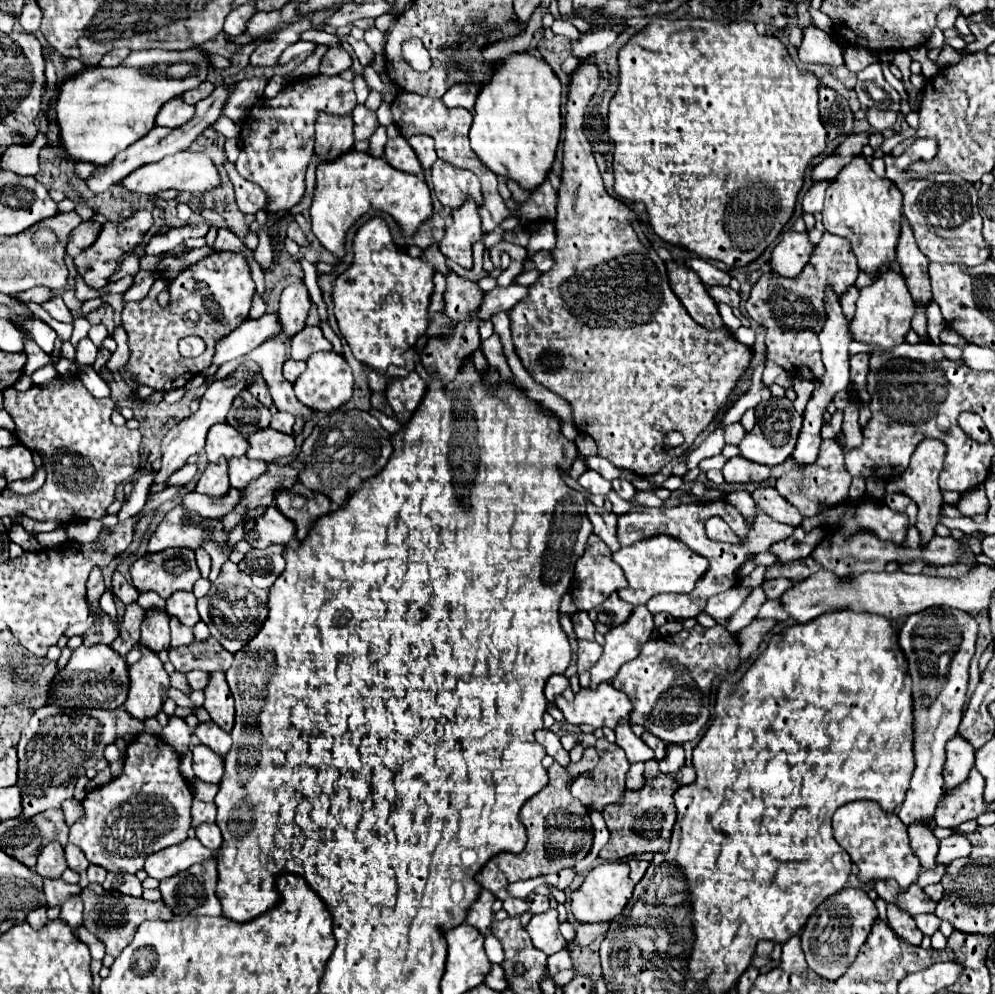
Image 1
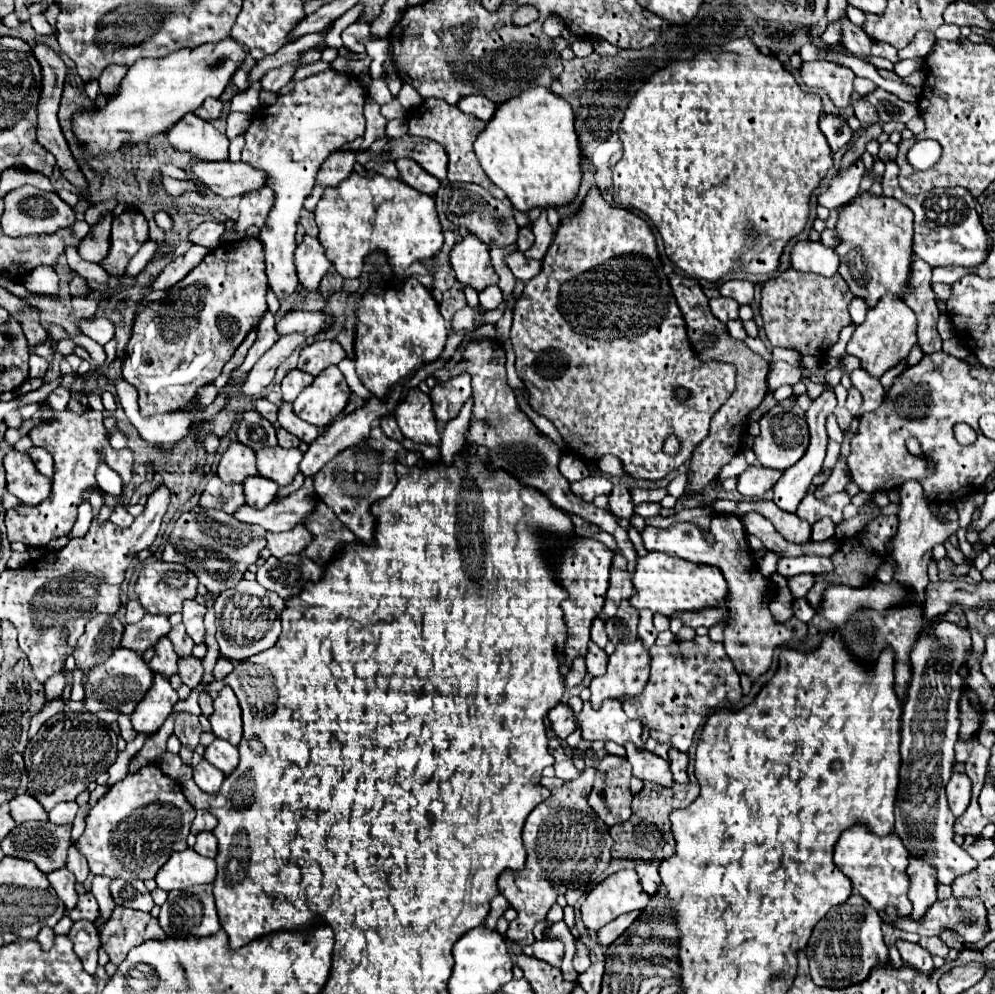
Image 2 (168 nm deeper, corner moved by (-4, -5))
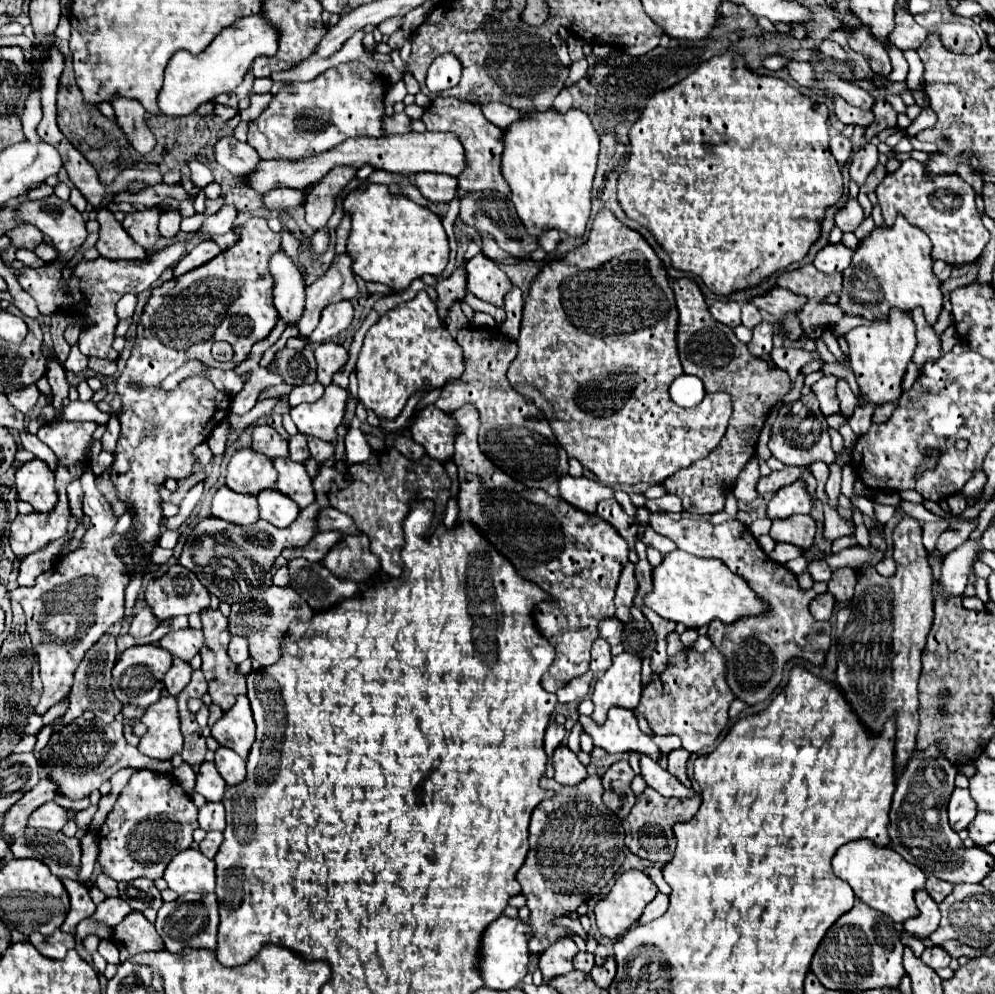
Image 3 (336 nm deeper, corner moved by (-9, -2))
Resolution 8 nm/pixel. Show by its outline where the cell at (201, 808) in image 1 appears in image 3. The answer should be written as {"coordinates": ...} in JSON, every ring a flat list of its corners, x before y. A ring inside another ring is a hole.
{"coordinates":[[205,803,203,807,199,807,197,821,203,831,223,831,225,829,223,803]]}

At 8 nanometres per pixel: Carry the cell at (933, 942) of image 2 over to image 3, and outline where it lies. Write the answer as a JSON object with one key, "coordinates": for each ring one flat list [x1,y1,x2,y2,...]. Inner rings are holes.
{"coordinates":[[931,947,931,949,923,951,921,961,925,961,927,967,933,967,933,971,937,971,941,967,947,967,949,961,951,961,951,957,941,947]]}

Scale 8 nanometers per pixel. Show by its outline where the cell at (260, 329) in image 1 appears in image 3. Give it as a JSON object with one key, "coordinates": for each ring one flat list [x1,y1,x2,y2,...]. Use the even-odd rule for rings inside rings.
{"coordinates":[[341,301,341,303,333,303,333,305,325,307,321,313,319,327,315,329,315,343,329,341,331,337,335,337,343,329,347,329,351,325,351,321,353,321,351,301]]}

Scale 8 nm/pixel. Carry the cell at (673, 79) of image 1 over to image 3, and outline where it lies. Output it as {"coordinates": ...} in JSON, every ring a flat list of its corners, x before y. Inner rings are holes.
{"coordinates":[[723,53,701,67,693,71,687,79,681,83,655,93,647,107,643,109,641,117,635,121,635,125,629,131,631,139,631,157,625,165,625,173,619,177,619,193,617,199,621,203,621,209,629,219,639,221,643,227,647,227,655,241,661,245,665,253,671,257,671,265,679,271,693,273,703,279,703,283,717,295,731,295,735,291,743,291,749,287,757,287,761,281,769,279,775,271,785,269,787,265,801,261,809,247,819,239,821,235,821,223,825,219,827,207,835,207,843,195,843,177,837,161,833,159,829,151,829,127,827,127,829,111,821,103,807,101,805,95,801,95,797,89,789,87,785,81,775,77,757,77,751,73,743,57,737,53]]}

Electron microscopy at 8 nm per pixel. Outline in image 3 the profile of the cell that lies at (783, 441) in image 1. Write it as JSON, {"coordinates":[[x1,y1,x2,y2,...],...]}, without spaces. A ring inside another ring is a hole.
{"coordinates":[[807,395,807,397,801,397,797,403,789,403,785,407,779,409,779,415,777,419,773,421,773,427,771,427,771,439,769,439,769,451,775,459,779,459,783,465,801,465,801,467,807,467,811,465,815,459,819,461,825,461,829,465,829,461,833,463,835,461,835,451,831,449,831,437,829,437,829,425,825,421,825,415,821,413,819,409,819,403,815,401,813,395]]}

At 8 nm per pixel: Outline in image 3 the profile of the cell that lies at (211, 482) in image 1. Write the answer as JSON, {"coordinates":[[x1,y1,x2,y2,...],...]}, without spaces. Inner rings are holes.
{"coordinates":[[221,487,213,495,211,515,217,519,225,519,233,525,249,525,259,521,259,507,255,495,237,495,229,487]]}

